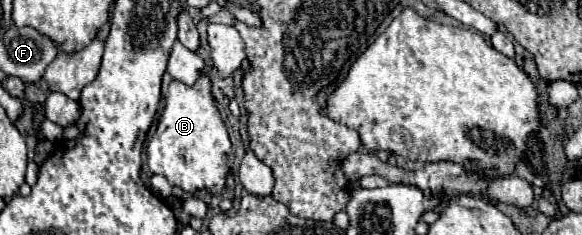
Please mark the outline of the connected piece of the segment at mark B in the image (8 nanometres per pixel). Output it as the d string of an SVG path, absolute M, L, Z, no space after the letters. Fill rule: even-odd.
M202 75L192 87L180 81L170 83L156 131L146 143L146 155L150 171L164 175L170 185L178 185L188 193L208 189L212 195L220 195L224 191L234 163L234 149L218 113L216 99L212 97L212 81L208 75Z

